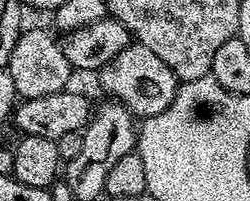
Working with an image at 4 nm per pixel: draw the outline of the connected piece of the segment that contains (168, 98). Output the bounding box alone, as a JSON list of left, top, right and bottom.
[96,41,180,120]

